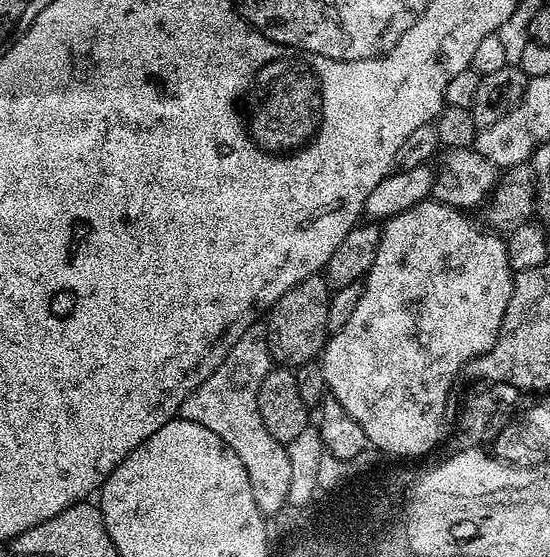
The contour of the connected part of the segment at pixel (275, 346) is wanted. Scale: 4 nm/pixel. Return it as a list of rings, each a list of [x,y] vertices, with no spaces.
[[[317,273],[300,280],[300,284],[296,284],[296,288],[288,288],[288,292],[284,292],[284,296],[280,296],[280,300],[276,300],[276,304],[270,307],[264,318],[266,335],[268,336],[270,357],[279,367],[297,368],[303,366],[315,361],[326,349],[331,293],[330,285],[327,284],[325,277],[321,273]]]

